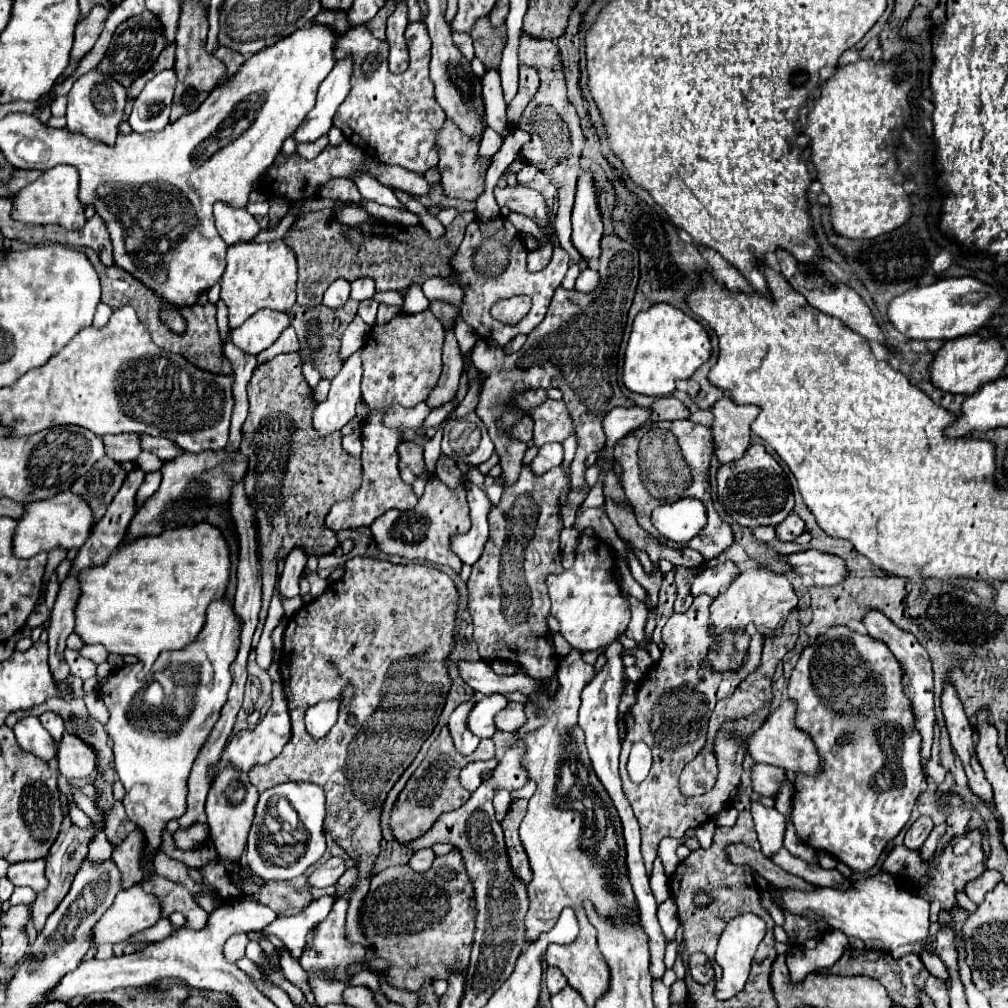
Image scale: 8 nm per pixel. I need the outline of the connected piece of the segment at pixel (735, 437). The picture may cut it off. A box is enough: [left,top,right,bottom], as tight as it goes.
[711,398,757,464]

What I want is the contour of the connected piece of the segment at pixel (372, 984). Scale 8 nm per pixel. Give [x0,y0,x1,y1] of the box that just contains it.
[349,968,381,992]

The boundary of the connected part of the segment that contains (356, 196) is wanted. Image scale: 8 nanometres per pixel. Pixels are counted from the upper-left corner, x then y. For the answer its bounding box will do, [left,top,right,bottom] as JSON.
[319,178,361,202]

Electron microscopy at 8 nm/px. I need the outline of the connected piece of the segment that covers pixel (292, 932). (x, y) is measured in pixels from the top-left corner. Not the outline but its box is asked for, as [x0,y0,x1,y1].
[247,896,333,960]

